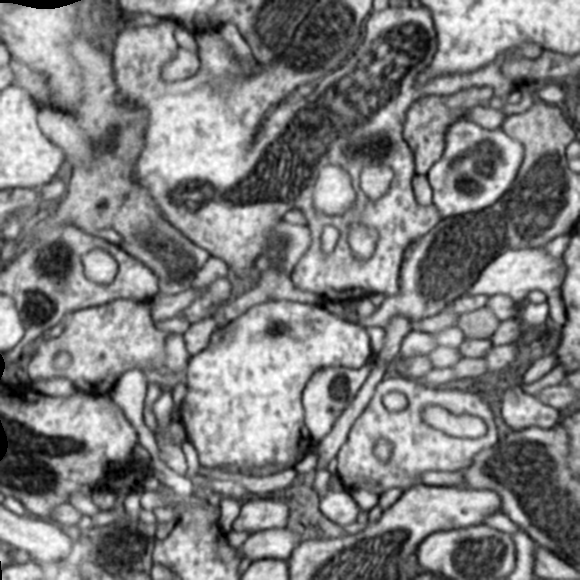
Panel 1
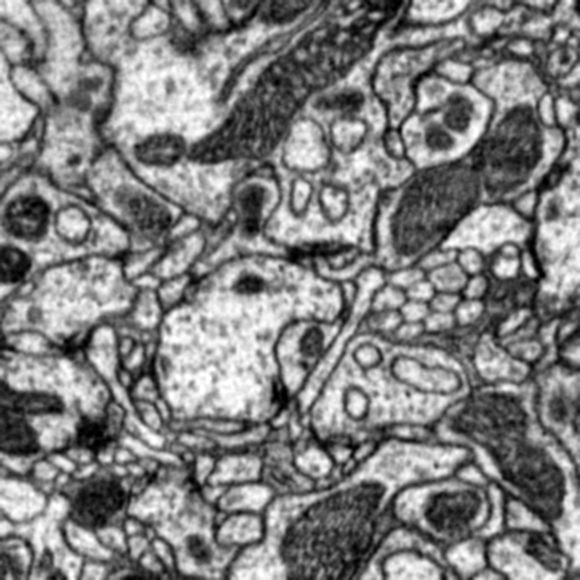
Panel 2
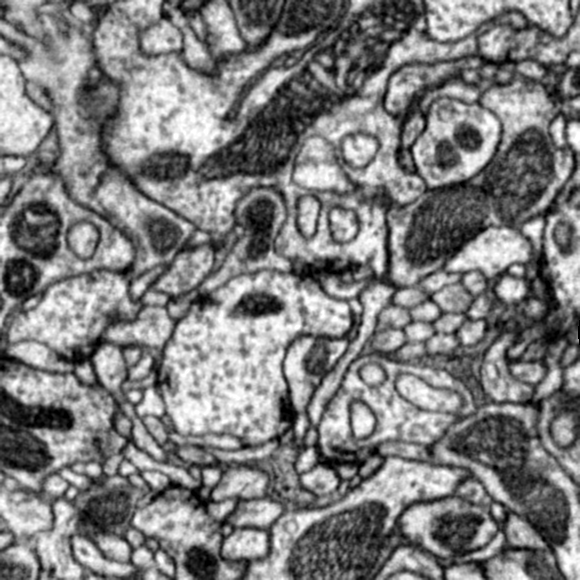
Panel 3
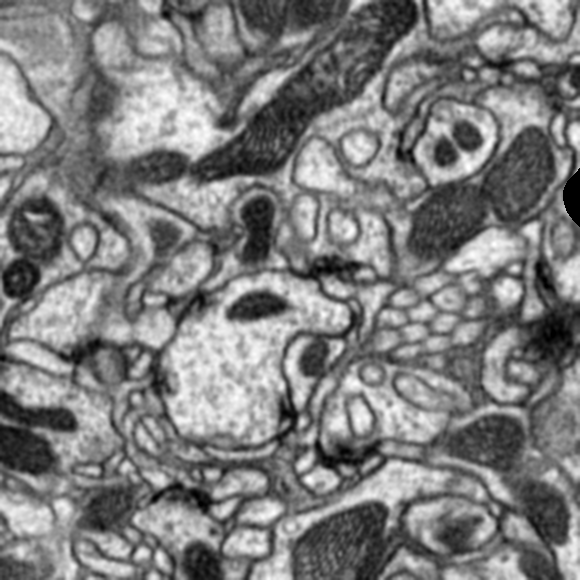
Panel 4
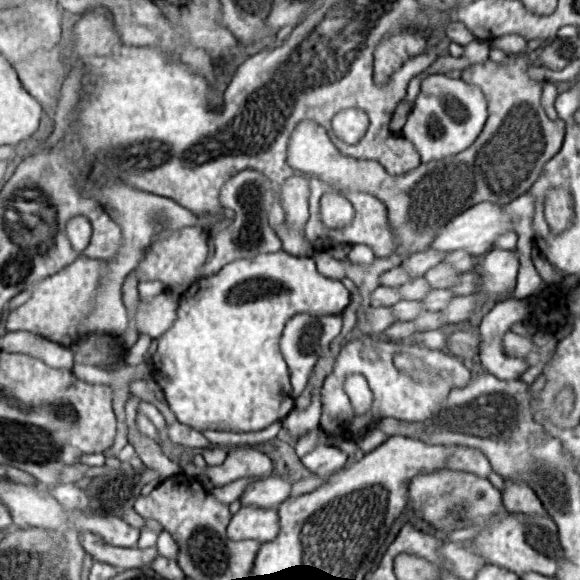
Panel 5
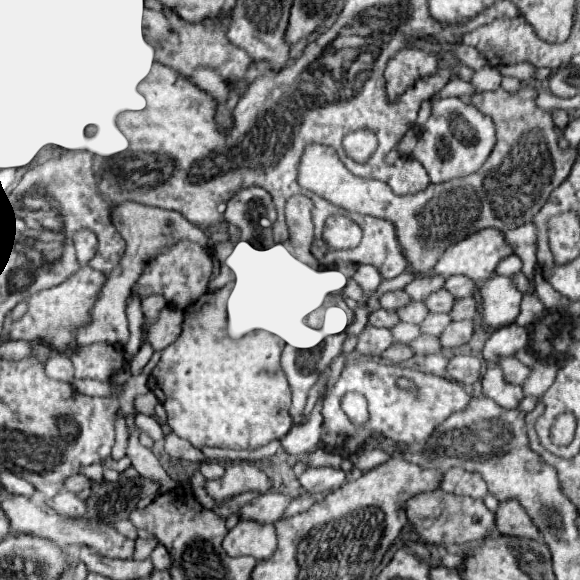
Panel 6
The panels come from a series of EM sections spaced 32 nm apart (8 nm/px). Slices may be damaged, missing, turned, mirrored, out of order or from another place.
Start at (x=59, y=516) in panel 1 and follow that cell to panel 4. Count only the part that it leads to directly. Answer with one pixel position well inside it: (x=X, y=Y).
(x=62, y=485)

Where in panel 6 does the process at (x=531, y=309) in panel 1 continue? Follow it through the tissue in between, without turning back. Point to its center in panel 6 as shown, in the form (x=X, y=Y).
(x=500, y=302)

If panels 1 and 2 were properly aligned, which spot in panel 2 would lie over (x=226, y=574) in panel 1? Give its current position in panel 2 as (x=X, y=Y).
(x=200, y=530)

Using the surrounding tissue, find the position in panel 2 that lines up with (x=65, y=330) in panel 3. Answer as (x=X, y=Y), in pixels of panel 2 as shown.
(x=57, y=317)

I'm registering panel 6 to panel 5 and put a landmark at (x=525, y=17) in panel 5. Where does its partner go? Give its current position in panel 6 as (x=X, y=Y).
(x=538, y=44)

